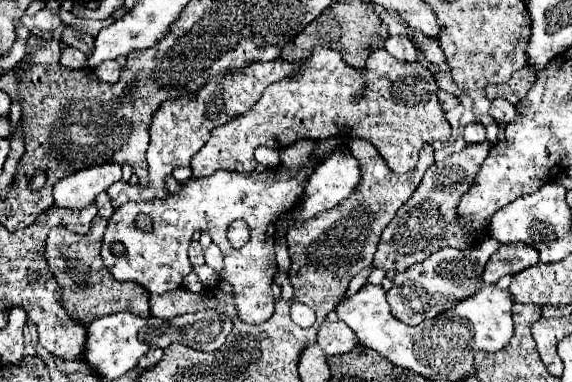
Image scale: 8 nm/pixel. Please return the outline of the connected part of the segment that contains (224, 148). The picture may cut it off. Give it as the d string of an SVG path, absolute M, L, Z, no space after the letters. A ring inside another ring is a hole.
M313 46L311 56L303 60L301 70L295 76L271 84L249 112L233 118L223 126L217 126L217 130L211 132L207 144L191 158L191 178L209 176L215 170L253 172L257 166L253 150L257 146L269 146L281 150L295 144L297 140L325 140L337 134L367 138L379 150L379 154L385 158L385 162L393 172L405 174L413 170L413 166L417 164L419 150L425 142L447 140L451 136L451 126L441 110L441 104L437 102L435 92L437 84L431 70L421 66L419 62L403 64L397 62L387 50L377 50L369 56L367 68L355 70L343 62L339 52L325 46ZM357 94L363 94L359 102L355 100Z

